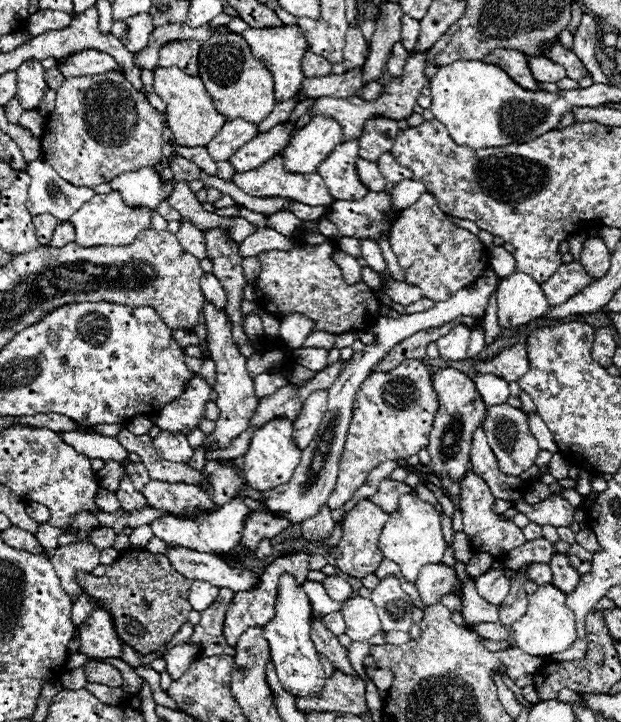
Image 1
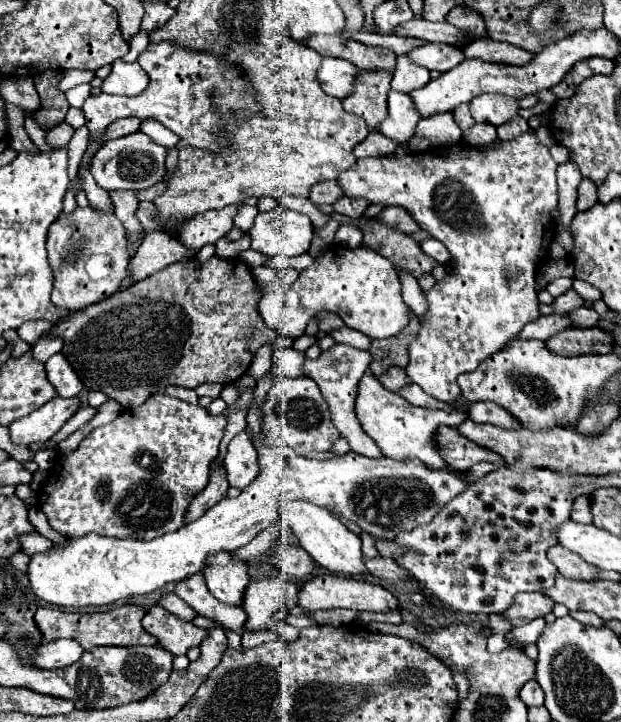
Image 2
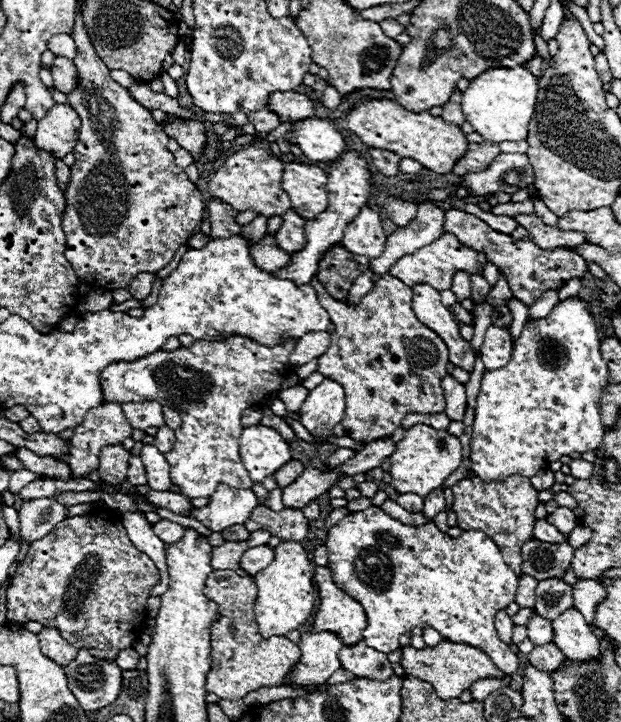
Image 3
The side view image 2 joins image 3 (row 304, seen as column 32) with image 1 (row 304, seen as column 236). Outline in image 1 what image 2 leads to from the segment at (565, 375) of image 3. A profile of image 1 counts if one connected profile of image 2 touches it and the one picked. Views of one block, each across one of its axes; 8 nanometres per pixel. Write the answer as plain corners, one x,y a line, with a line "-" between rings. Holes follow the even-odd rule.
512,272
502,278
496,290
498,300
498,324
502,328
514,328
540,318
548,312
546,296
538,282
528,274

